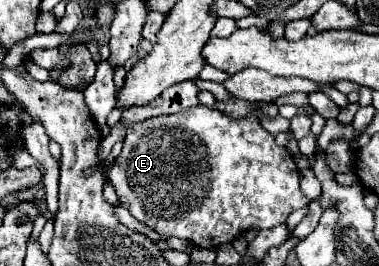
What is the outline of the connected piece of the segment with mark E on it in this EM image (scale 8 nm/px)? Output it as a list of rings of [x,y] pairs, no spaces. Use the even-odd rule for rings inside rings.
[[[198,105],[176,115],[160,115],[126,129],[124,147],[106,175],[120,203],[142,223],[162,235],[192,241],[198,247],[216,249],[232,243],[248,229],[272,229],[288,219],[290,213],[308,205],[300,191],[300,171],[286,147],[278,147],[274,135],[264,131],[256,117],[232,121],[210,107]]]

